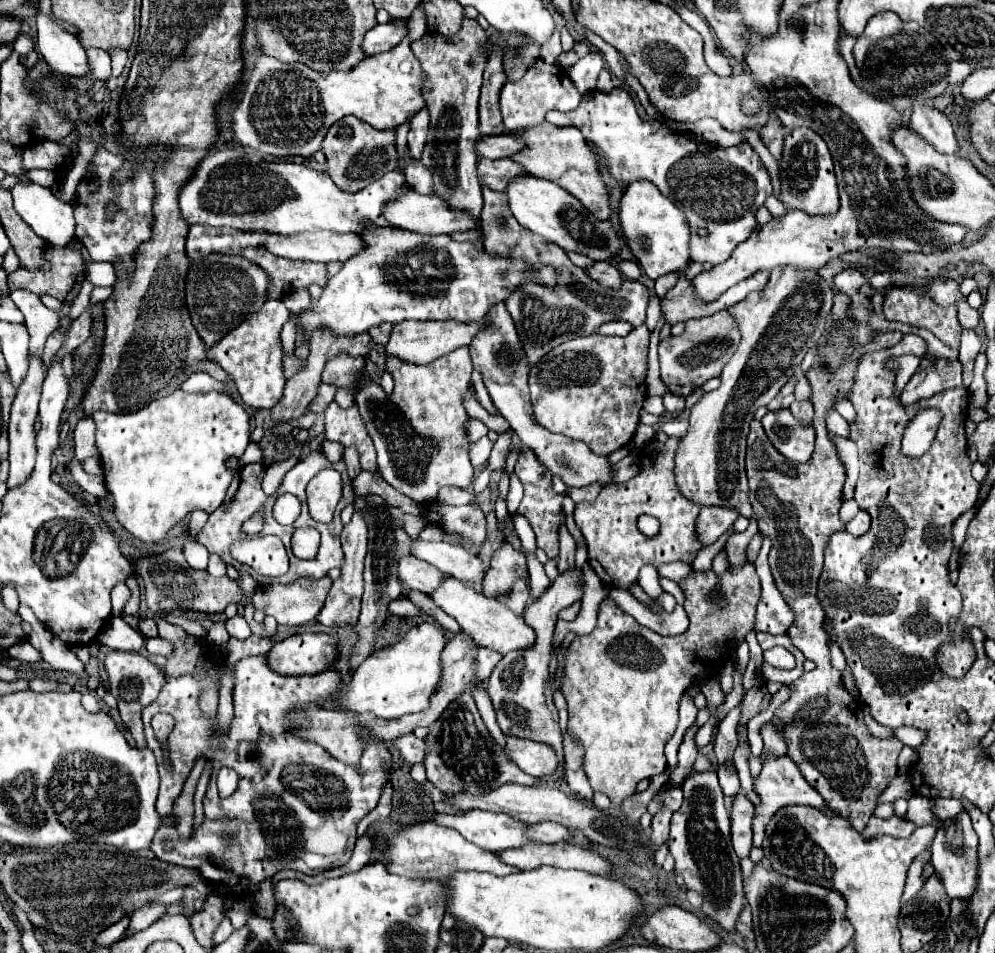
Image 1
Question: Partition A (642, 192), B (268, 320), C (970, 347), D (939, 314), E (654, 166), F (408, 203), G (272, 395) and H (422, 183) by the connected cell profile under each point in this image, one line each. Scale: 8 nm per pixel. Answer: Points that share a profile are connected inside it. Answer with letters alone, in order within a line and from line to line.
A
B G
C
D
E
F
H

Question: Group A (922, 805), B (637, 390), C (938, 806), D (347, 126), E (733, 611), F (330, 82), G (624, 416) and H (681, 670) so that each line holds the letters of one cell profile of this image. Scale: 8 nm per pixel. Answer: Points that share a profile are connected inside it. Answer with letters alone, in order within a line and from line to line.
A
B G
C
D
E H
F

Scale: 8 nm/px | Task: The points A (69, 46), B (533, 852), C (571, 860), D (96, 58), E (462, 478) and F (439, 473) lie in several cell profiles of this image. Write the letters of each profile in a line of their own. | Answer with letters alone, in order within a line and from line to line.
A
B C
D
E F

